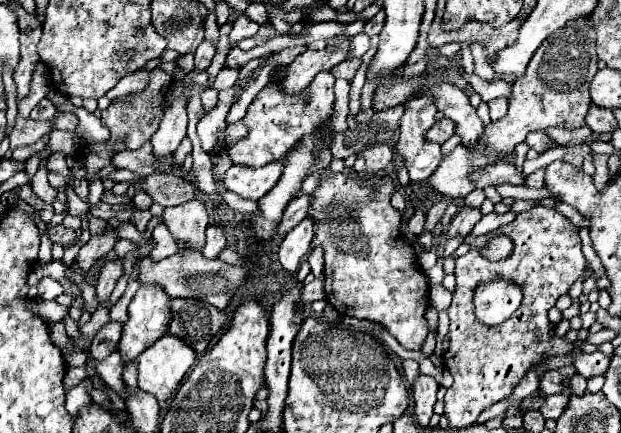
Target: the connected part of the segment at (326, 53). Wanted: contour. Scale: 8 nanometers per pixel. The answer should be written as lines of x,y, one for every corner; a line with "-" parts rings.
344,36
336,46
328,46
324,50
308,48
290,66
286,66
286,78
282,80
282,90
292,94
294,90
306,88
310,84
310,78
314,78
314,74
318,74
320,70
332,70
332,66
346,60
346,56
350,54
350,46
352,38

